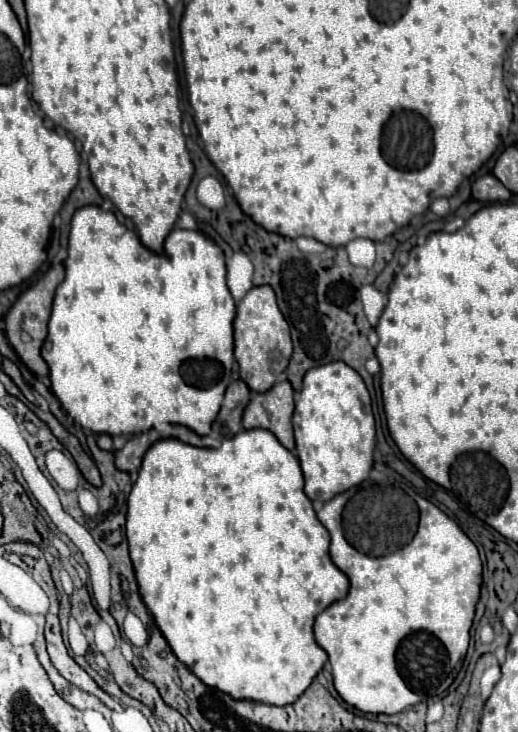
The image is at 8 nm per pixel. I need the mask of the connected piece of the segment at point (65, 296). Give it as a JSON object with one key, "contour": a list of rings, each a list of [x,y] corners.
{"contour":[[[96,205],[80,207],[72,217],[66,279],[56,289],[52,317],[50,317],[50,325],[48,325],[48,337],[46,337],[46,351],[42,347],[42,357],[46,359],[46,363],[50,367],[52,391],[60,399],[60,403],[68,411],[68,415],[74,421],[78,421],[82,427],[92,429],[94,433],[108,433],[112,437],[114,435],[136,435],[136,433],[148,431],[152,427],[160,427],[162,423],[178,423],[178,425],[190,427],[198,435],[208,435],[216,420],[216,415],[220,411],[222,395],[230,383],[230,373],[232,373],[232,363],[234,363],[234,353],[232,353],[234,351],[234,339],[232,339],[234,317],[236,317],[236,305],[226,287],[224,251],[212,239],[208,239],[204,233],[188,231],[188,229],[172,229],[164,241],[164,251],[154,253],[140,243],[140,239],[134,231],[120,225],[112,211],[102,211]]]}

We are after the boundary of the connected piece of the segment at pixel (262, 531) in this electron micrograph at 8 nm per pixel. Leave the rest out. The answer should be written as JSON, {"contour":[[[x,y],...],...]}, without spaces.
{"contour":[[[244,429],[242,433],[224,439],[218,449],[212,447],[194,447],[180,439],[160,439],[156,441],[144,455],[140,475],[128,495],[128,545],[130,557],[136,571],[136,581],[140,587],[140,595],[152,613],[158,629],[168,639],[174,655],[188,665],[192,673],[196,673],[208,687],[216,687],[234,699],[250,699],[268,705],[288,705],[294,703],[318,675],[322,665],[326,663],[326,651],[314,639],[314,619],[328,605],[338,599],[344,599],[350,583],[348,577],[332,563],[328,547],[330,533],[318,521],[312,501],[304,493],[304,477],[298,463],[298,457],[292,455],[282,443],[278,443],[276,435],[266,429]]]}

